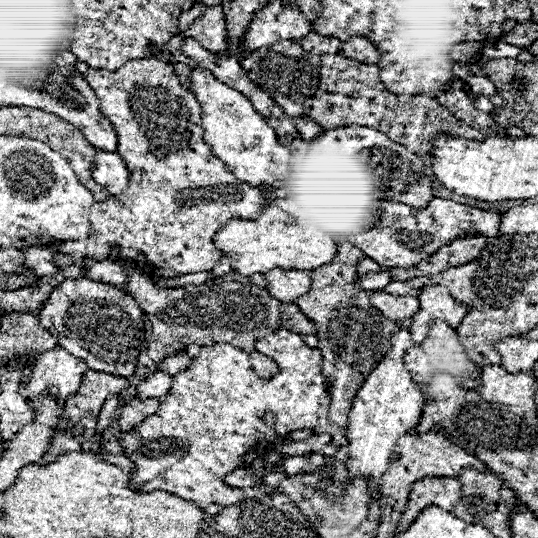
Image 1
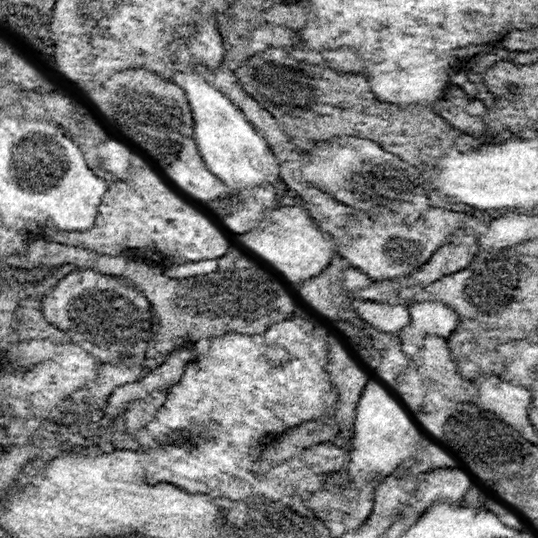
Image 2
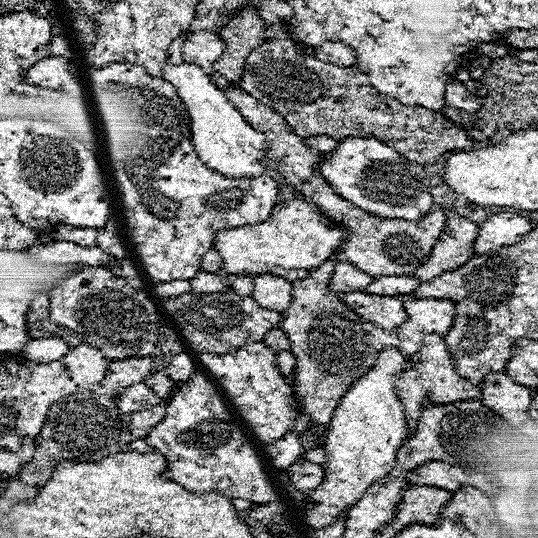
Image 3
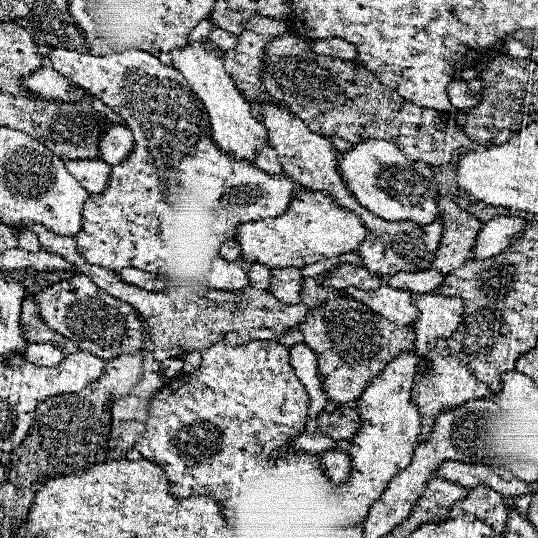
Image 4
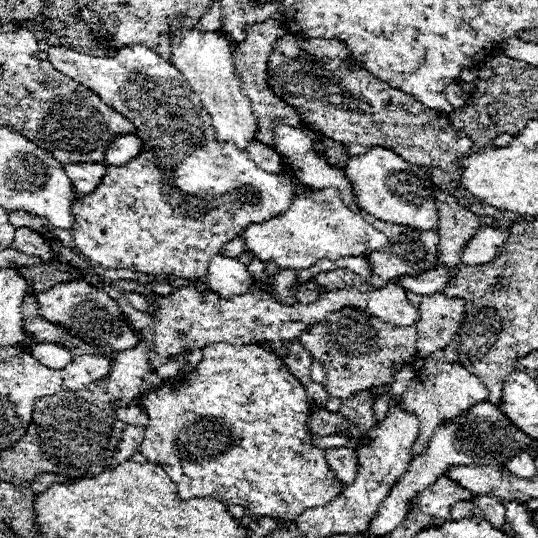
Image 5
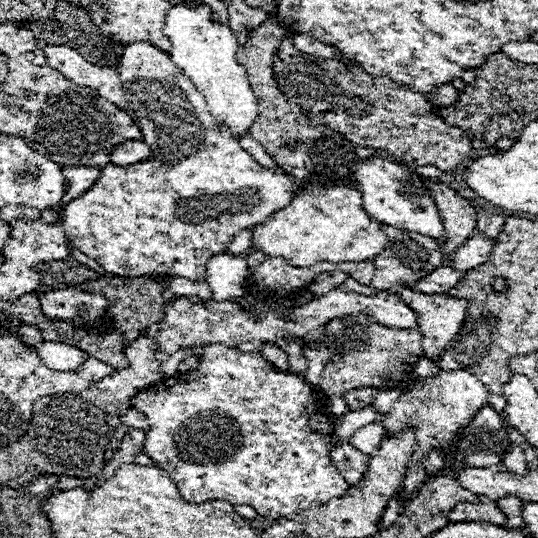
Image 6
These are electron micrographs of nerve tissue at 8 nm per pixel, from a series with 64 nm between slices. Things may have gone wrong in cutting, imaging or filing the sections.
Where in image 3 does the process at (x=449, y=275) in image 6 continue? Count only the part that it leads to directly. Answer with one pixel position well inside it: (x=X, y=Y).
(x=392, y=286)

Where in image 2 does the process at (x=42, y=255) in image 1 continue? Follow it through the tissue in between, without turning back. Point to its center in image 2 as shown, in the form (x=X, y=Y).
(x=34, y=257)

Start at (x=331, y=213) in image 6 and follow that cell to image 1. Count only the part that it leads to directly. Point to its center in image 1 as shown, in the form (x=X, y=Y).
(x=291, y=233)

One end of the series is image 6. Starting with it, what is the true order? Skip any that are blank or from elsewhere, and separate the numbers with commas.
6, 5, 4, 3, 2, 1

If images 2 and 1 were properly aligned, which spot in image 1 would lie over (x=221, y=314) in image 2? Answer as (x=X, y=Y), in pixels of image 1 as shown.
(x=211, y=325)

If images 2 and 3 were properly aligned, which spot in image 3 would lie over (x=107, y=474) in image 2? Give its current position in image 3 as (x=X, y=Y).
(x=114, y=475)

